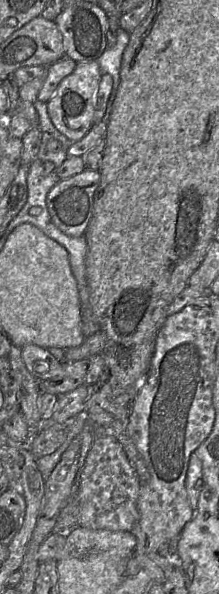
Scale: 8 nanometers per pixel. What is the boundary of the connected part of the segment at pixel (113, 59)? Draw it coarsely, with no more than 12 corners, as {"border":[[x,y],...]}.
{"border":[[117,31],[115,45],[97,59],[101,71],[113,79],[103,121],[108,124],[120,84],[120,70],[130,33]]}

